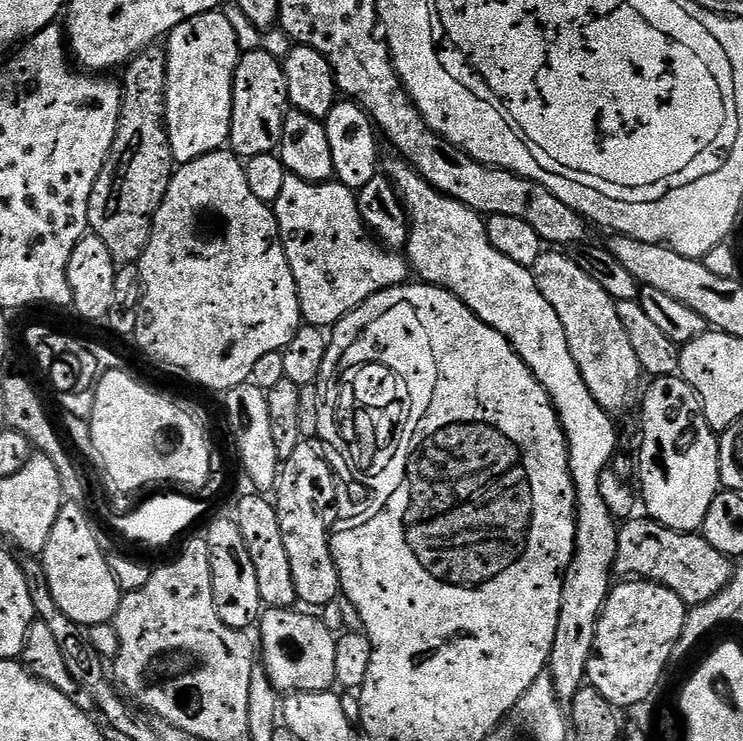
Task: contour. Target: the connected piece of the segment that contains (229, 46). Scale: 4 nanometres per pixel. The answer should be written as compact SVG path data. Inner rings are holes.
M223 11L198 14L182 22L166 37L168 85L166 114L170 150L177 165L189 164L229 143L234 70L242 55L234 26Z

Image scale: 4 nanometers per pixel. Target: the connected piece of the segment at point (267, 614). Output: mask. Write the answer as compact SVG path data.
M295 607L268 608L261 615L258 652L262 666L272 679L272 685L281 693L327 692L336 684L337 637L319 615L296 611Z

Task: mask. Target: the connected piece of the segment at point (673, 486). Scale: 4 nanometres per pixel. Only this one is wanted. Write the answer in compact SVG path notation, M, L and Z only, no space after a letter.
M657 376L649 384L644 396L644 437L638 440L642 508L670 530L696 534L703 529L710 502L722 491L720 441L706 422L700 396L683 376Z

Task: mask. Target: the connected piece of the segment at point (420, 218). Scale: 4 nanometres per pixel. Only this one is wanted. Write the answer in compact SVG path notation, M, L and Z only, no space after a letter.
M395 158L388 164L386 175L391 178L393 186L400 191L400 199L408 210L410 231L406 259L411 271L416 272L425 284L435 284L437 288L445 288L460 299L469 313L475 316L479 323L498 330L498 334L510 342L512 349L526 362L526 366L538 378L538 382L550 394L552 405L560 418L560 425L566 434L568 443L568 461L572 467L572 481L576 490L576 534L575 553L564 575L562 590L562 610L558 616L558 630L554 636L554 646L550 650L547 675L550 677L556 696L562 702L571 702L580 688L585 687L588 679L588 663L594 650L594 634L598 630L598 618L604 609L606 598L612 589L611 574L615 569L617 558L616 519L609 512L609 507L598 494L598 485L603 479L617 449L618 427L610 413L594 400L594 394L586 390L586 382L582 382L582 374L578 370L578 362L574 362L574 354L570 354L570 346L566 346L566 330L562 330L562 322L558 322L558 314L554 314L554 306L542 298L538 286L534 282L531 271L518 262L510 262L506 254L494 250L488 237L488 226L485 217L474 211L469 204L455 200L432 187L418 174L415 168L403 158Z

